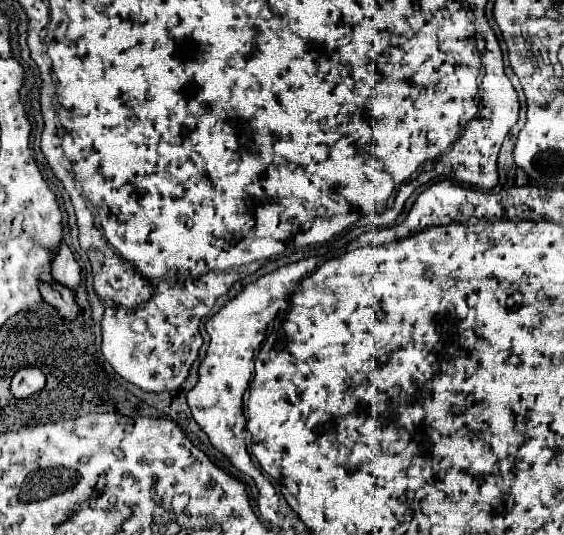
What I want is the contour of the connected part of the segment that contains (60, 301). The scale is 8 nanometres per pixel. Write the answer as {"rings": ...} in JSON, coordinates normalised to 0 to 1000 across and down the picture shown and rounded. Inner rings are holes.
{"rings":[[[71,525],[71,551],[82,566],[96,570],[113,596],[131,596],[138,589],[138,574],[131,566],[131,548],[117,540],[117,533],[106,533],[103,525],[82,529]]]}

